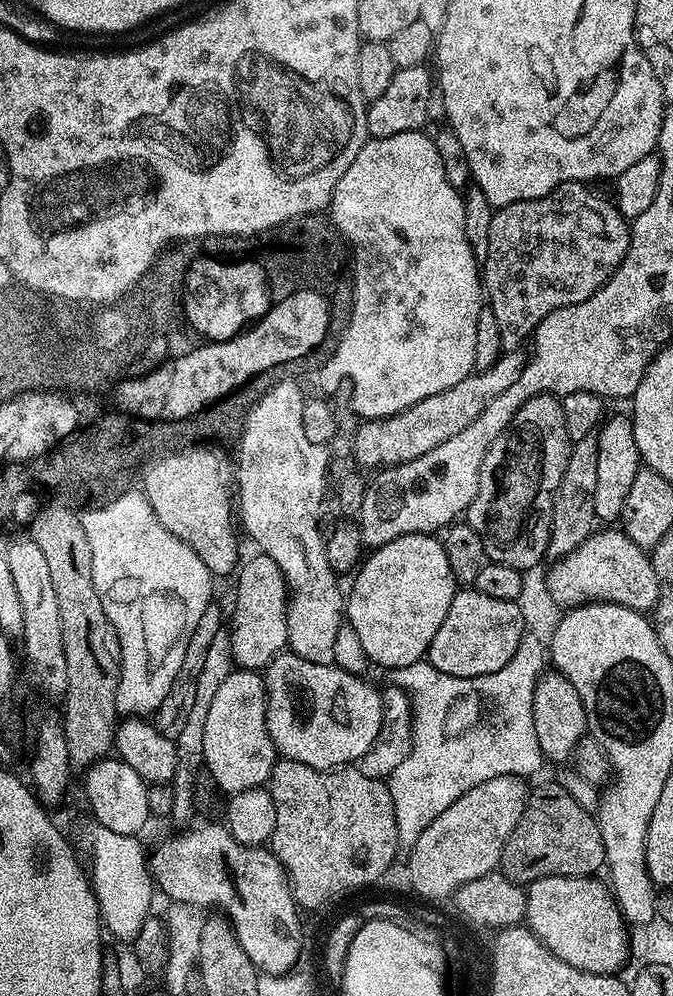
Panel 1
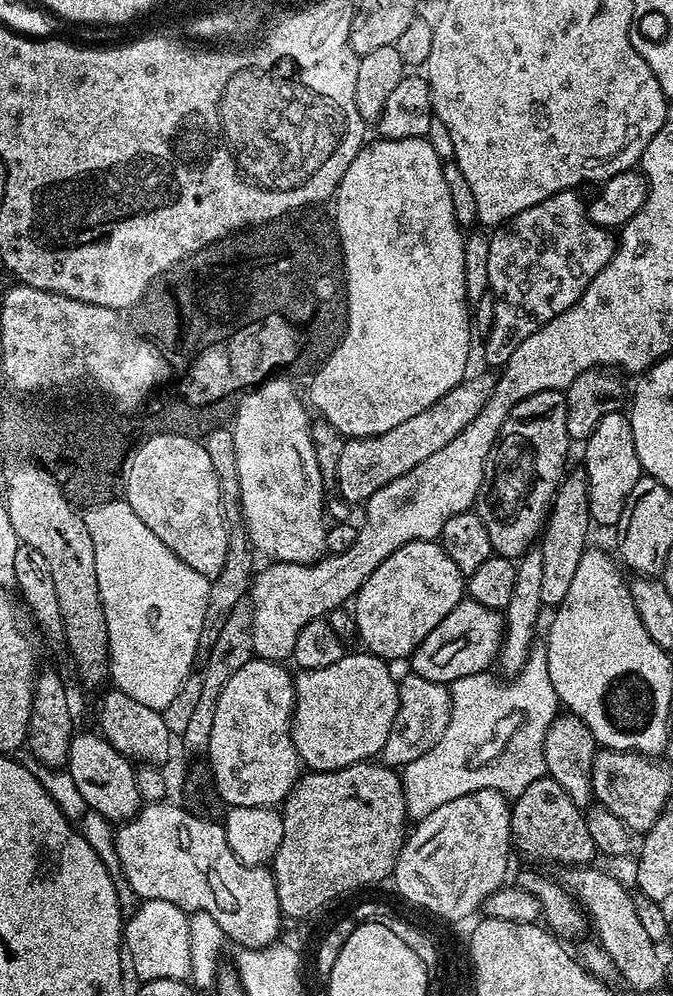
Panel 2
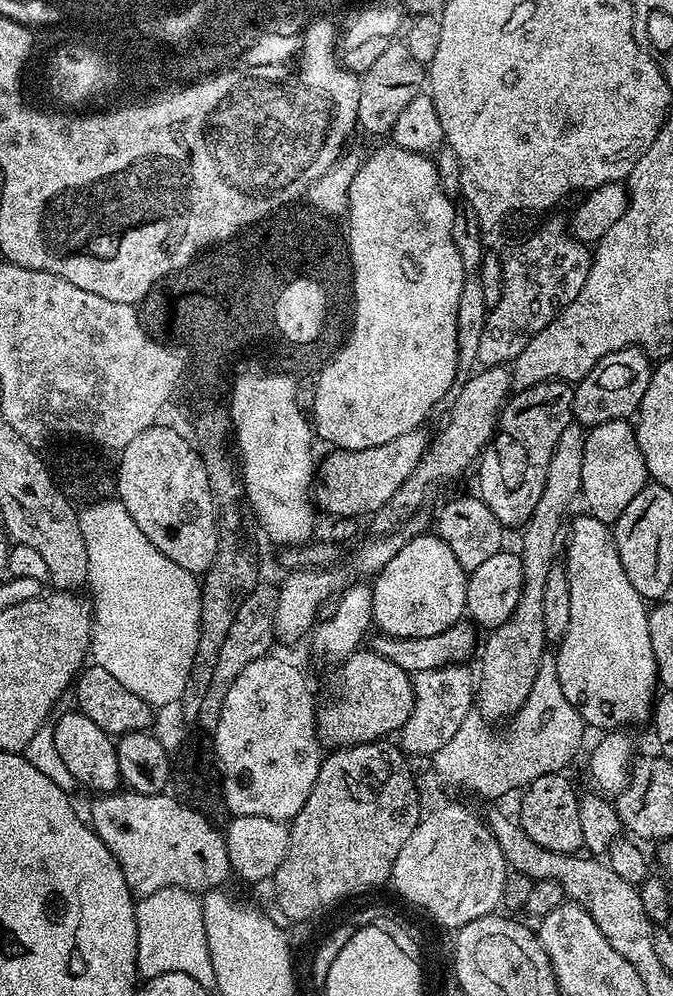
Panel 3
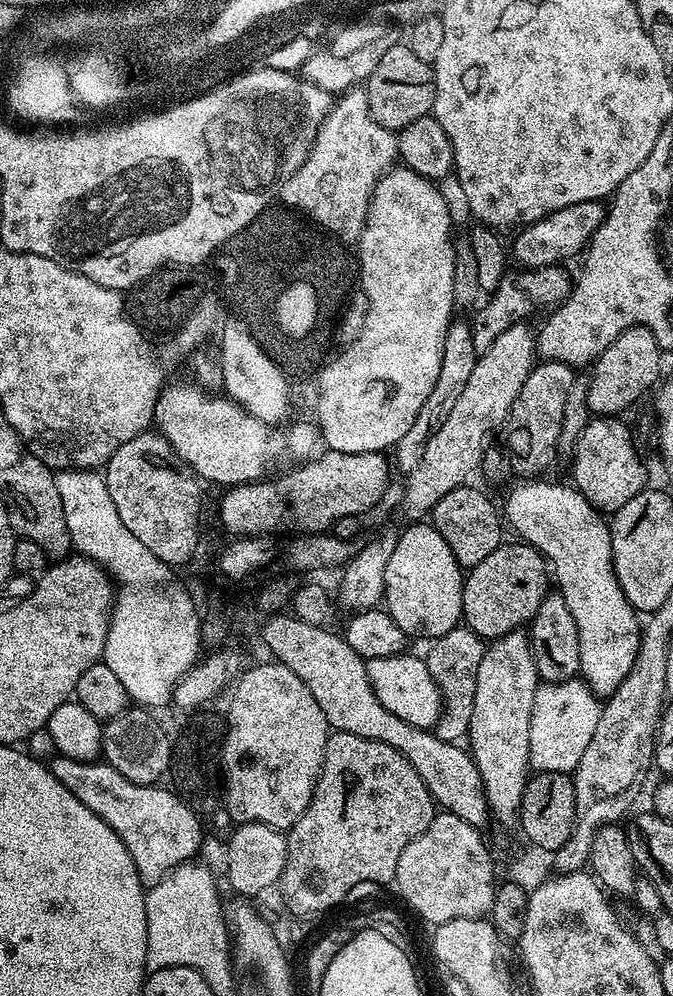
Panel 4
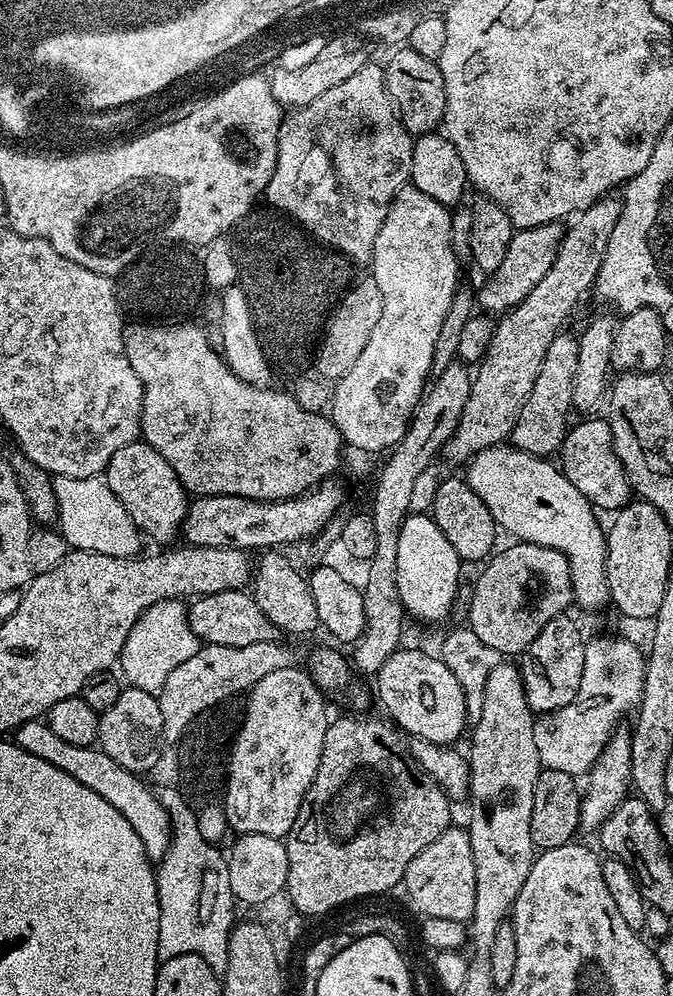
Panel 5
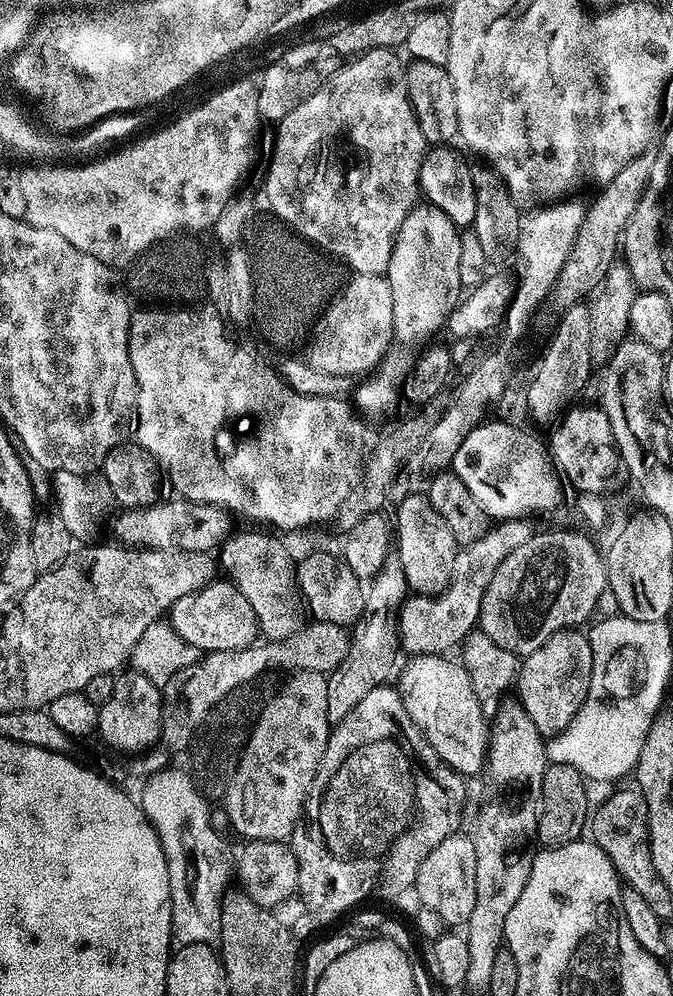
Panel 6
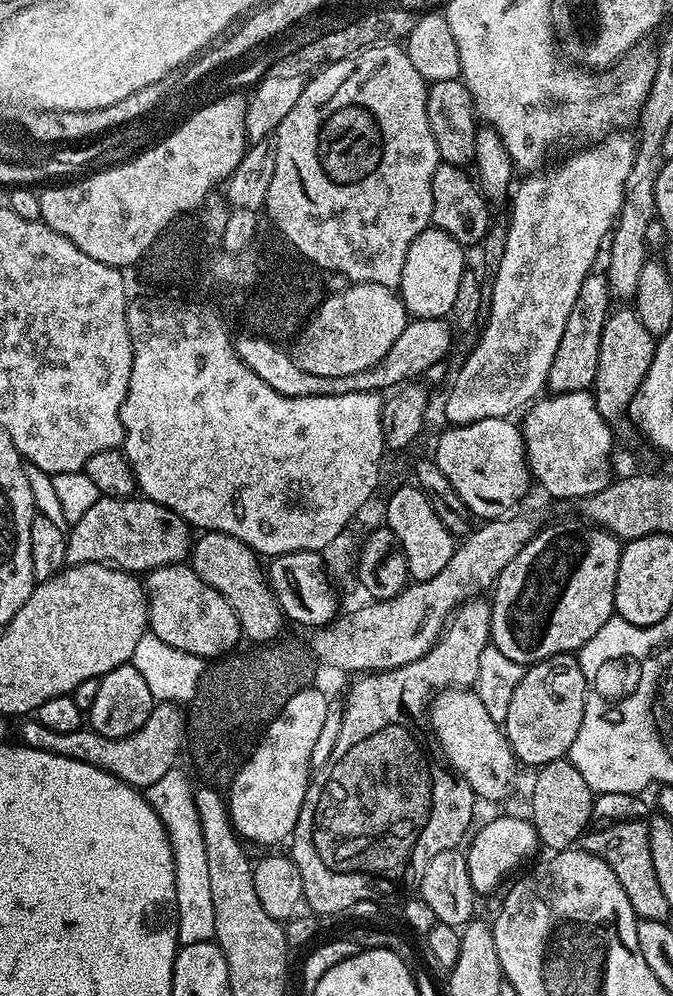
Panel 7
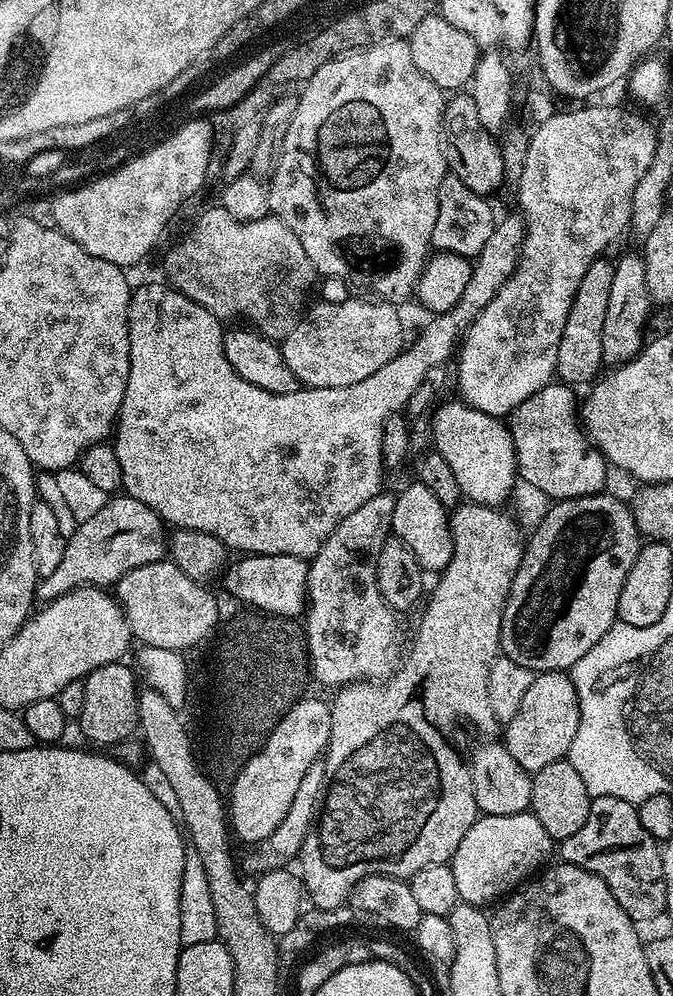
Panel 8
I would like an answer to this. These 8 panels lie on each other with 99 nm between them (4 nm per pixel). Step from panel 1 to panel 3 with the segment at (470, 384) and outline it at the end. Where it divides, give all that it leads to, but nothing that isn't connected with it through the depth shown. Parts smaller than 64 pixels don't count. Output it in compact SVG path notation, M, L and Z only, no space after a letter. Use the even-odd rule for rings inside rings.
M423 427L415 428L412 432L398 434L398 438L393 438L391 442L382 442L382 446L370 446L366 450L350 450L341 448L329 451L329 456L324 461L319 461L318 475L314 480L314 504L321 513L329 512L329 517L355 516L357 518L367 517L373 512L377 512L390 498L394 498L394 490L414 474L414 466L424 457L430 443L429 433L424 433Z

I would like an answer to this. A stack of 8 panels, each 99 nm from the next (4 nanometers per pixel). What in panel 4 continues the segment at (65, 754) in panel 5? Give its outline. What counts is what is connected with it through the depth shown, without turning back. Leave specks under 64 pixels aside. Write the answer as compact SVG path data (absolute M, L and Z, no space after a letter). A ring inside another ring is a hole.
M59 754L51 757L50 767L54 778L58 778L58 782L62 782L78 802L90 806L90 810L101 816L110 830L122 838L145 886L158 883L166 873L173 872L177 866L189 863L195 857L192 855L200 848L202 821L171 787L135 784L122 778L122 774L106 762L78 762Z

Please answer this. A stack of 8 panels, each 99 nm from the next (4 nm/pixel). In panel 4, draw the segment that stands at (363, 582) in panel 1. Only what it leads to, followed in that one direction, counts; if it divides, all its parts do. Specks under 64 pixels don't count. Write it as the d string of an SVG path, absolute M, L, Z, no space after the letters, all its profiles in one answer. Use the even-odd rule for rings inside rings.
M412 522L407 526L409 528L405 527L400 533L394 554L390 554L390 562L386 562L383 607L410 638L445 636L461 623L464 614L462 590L465 573L454 554L450 554L446 538L442 538L431 523Z

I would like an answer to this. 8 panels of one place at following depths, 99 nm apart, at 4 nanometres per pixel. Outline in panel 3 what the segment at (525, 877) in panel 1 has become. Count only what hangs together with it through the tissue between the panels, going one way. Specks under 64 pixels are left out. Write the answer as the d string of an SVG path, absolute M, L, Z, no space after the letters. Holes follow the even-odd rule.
M551 772L542 778L534 778L523 789L524 797L520 800L520 816L518 823L538 846L555 852L567 852L576 854L584 848L582 838L582 822L578 818L580 809L580 796L572 789L570 781L560 772Z

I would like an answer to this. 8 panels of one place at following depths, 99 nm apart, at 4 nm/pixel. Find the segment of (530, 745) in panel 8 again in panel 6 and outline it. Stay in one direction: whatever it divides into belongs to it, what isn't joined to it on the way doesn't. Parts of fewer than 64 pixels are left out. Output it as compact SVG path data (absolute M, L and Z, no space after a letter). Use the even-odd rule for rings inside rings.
M580 630L555 632L534 654L523 657L514 685L520 693L518 699L524 713L540 733L551 738L571 722L588 693L588 675L592 665L592 651L587 635Z

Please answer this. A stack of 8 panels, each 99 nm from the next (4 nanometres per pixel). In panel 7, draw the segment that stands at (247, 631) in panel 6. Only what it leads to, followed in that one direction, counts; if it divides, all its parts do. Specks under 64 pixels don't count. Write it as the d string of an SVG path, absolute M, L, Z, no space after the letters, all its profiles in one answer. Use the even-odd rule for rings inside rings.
M187 563L171 564L154 569L146 576L148 628L166 646L211 658L231 653L242 640L239 618L222 593L202 580Z

